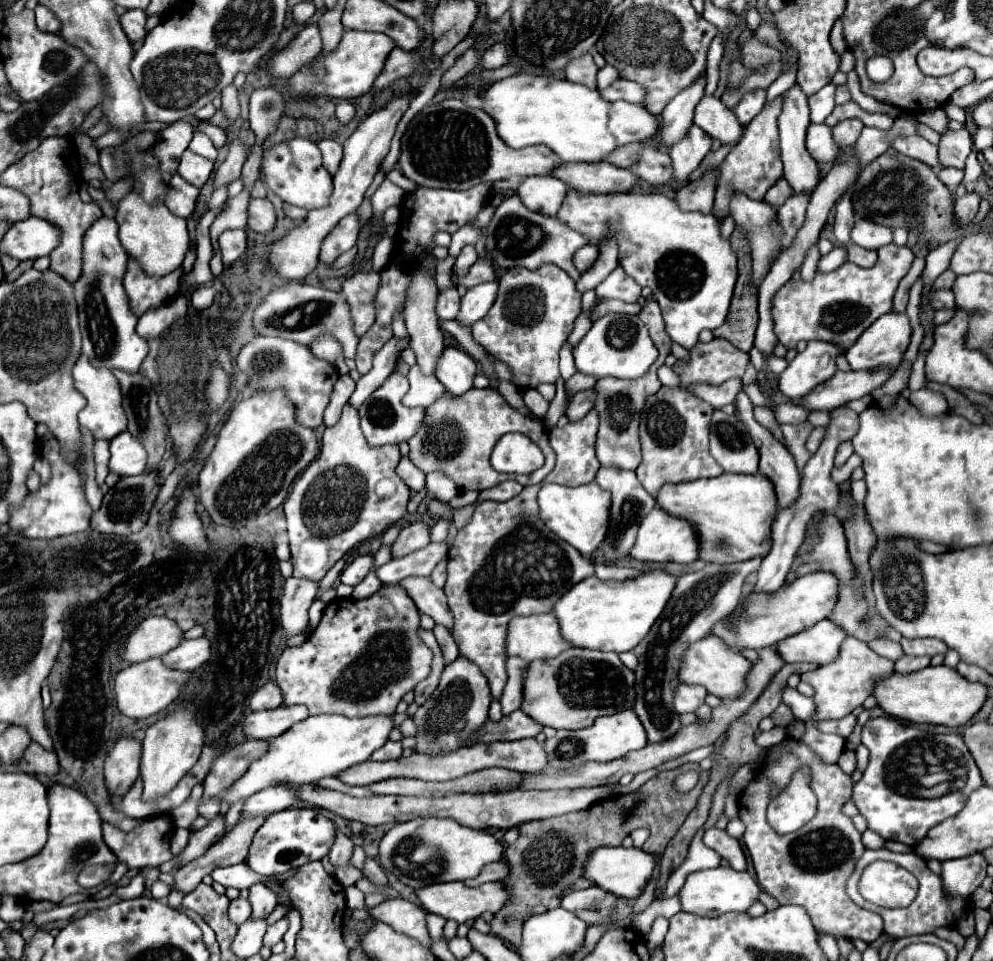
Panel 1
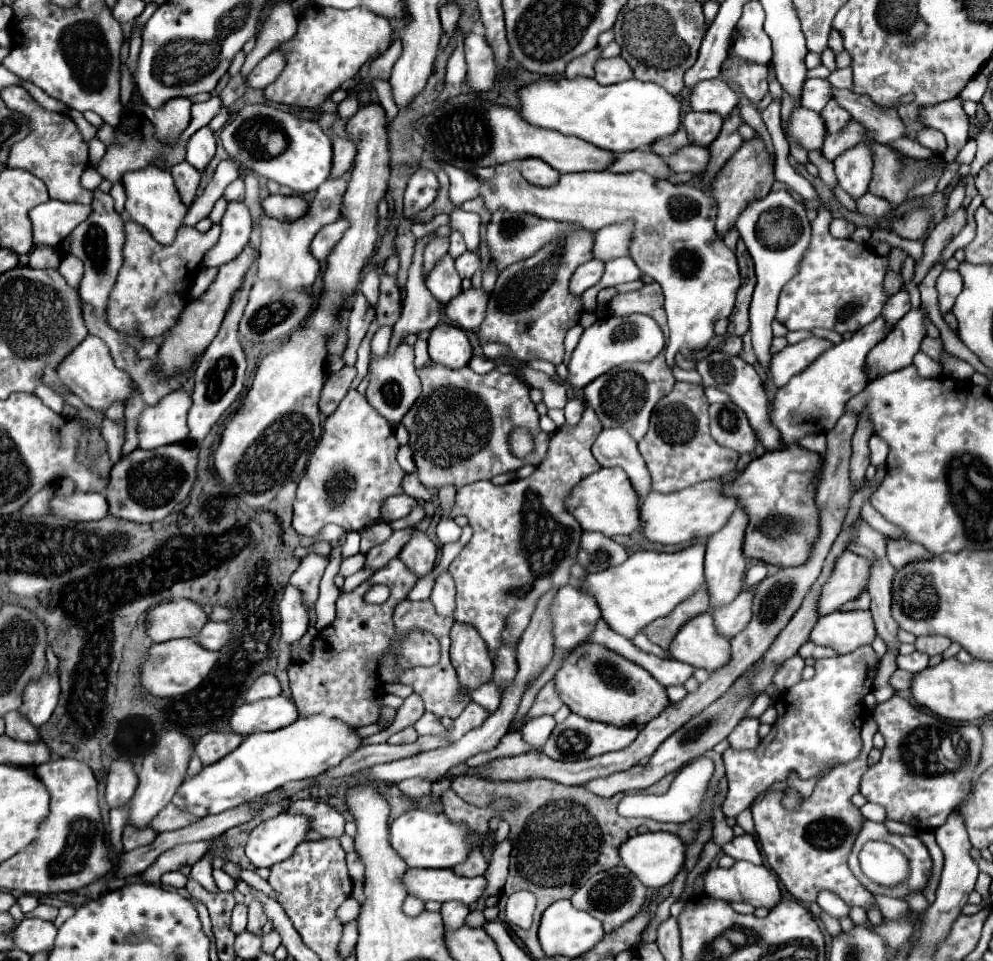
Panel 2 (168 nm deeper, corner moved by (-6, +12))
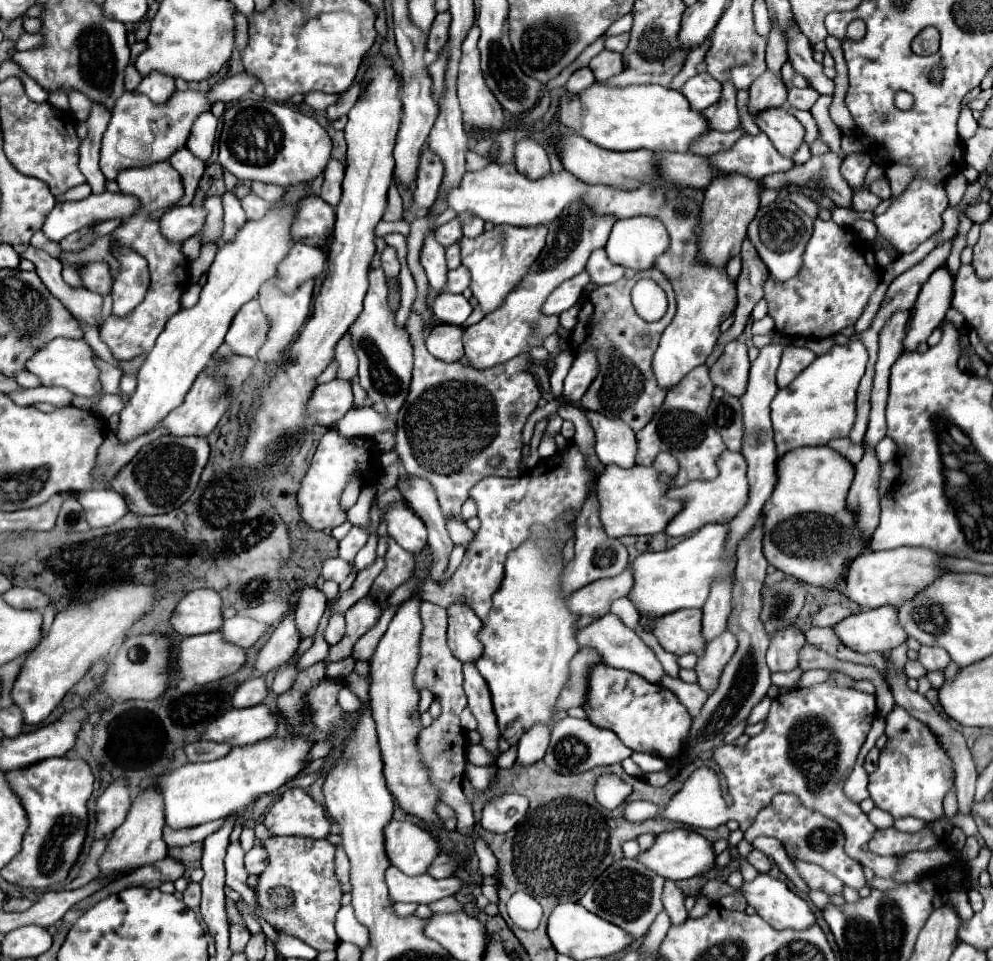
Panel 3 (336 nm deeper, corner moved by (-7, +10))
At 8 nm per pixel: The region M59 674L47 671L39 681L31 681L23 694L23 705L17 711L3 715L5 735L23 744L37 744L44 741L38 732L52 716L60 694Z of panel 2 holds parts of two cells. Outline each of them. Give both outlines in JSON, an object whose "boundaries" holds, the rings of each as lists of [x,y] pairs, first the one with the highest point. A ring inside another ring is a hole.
{"boundaries":[[[[47,671],[39,681],[31,681],[23,694],[23,705],[17,709],[20,716],[25,717],[34,727],[40,728],[52,716],[60,694],[59,674]]],[[[11,711],[3,715],[5,722],[5,735],[12,737],[16,741],[22,741],[23,744],[37,744],[44,741],[38,728],[27,722],[25,717],[20,716],[17,711]]]]}

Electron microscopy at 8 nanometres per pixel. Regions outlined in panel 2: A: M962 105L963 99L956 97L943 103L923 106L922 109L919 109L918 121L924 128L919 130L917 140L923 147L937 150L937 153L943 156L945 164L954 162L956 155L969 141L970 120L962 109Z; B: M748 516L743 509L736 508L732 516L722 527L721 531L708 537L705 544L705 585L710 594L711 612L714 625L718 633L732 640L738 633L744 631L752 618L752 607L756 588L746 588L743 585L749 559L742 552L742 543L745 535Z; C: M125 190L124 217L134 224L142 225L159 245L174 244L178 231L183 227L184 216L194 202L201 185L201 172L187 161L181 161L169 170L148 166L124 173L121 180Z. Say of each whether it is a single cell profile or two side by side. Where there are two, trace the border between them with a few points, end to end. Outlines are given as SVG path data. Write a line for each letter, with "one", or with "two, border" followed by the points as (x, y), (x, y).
A: two, border (924, 127), (937, 129), (944, 135), (946, 149), (942, 155)
B: two, border (744, 587), (728, 603), (718, 605), (712, 609)
C: two, border (169, 170), (175, 189), (180, 198), (189, 206)

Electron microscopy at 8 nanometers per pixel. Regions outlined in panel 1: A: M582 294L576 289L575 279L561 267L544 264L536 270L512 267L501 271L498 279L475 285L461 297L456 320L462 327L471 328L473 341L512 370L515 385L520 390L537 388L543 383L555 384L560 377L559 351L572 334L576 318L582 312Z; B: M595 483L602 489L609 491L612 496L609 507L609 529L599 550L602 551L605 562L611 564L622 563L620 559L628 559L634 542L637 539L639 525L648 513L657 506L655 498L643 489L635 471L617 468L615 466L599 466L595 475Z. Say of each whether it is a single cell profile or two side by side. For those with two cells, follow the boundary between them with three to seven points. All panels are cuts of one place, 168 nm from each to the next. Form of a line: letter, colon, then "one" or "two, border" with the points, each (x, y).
A: two, border (497, 280), (498, 286), (495, 299), (484, 316), (471, 328)
B: one

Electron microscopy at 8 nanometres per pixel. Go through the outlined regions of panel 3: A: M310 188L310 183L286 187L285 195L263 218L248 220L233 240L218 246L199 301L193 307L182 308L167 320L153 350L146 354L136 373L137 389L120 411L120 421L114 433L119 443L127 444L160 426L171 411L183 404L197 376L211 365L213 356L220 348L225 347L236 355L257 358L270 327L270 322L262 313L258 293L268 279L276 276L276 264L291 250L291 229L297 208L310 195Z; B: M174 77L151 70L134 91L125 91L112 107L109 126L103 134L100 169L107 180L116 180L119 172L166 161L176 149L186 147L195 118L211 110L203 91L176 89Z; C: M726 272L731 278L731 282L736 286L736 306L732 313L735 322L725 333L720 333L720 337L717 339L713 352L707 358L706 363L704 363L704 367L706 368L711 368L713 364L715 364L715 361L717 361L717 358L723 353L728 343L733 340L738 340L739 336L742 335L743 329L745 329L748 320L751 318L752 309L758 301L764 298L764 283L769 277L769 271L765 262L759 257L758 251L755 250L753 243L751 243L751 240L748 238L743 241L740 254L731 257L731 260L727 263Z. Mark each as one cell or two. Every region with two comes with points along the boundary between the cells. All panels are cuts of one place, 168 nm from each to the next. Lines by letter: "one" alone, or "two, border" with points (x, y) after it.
A: two, border (257, 298), (249, 300), (232, 317), (223, 339), (224, 346)
B: two, border (175, 87), (167, 98), (159, 102), (154, 102), (146, 94), (135, 91)
C: two, border (740, 254), (741, 267), (735, 284)

